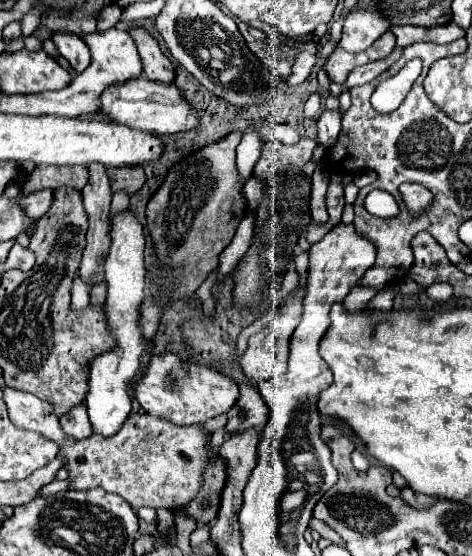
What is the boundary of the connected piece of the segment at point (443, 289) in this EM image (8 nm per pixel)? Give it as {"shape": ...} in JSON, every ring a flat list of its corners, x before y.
{"shape":[[434,283,427,288,426,293,435,302,445,302,452,296,453,287,449,283]]}

